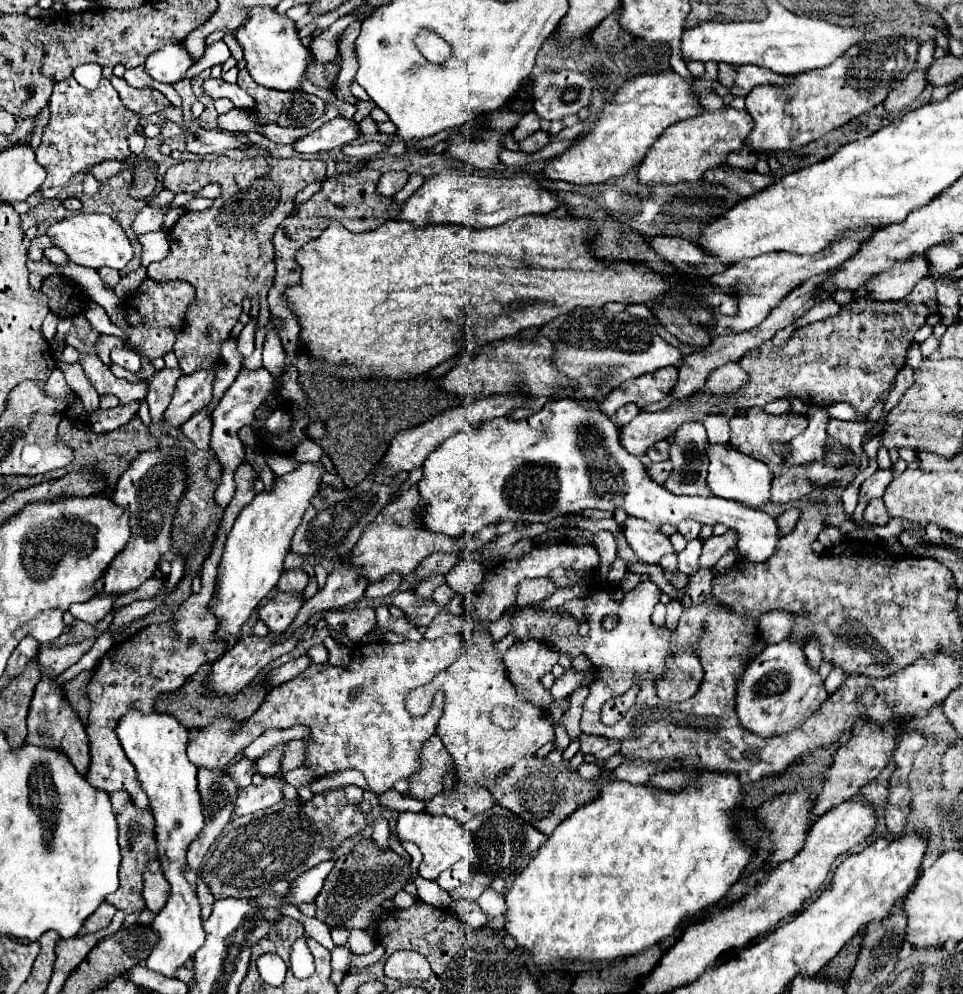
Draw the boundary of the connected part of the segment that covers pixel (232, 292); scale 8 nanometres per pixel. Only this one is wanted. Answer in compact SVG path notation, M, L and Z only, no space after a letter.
M219 155L215 159L203 159L203 161L183 161L179 165L173 165L167 173L165 173L165 189L171 191L187 191L187 193L195 193L201 187L205 187L207 183L221 183L223 193L221 197L215 199L213 207L207 211L199 211L199 213L183 213L179 217L179 221L173 225L173 229L169 229L167 239L171 243L171 253L159 261L159 263L151 263L147 267L147 275L157 281L157 283L165 283L165 281L187 281L195 287L195 295L197 301L195 305L189 309L187 319L185 319L185 327L177 337L177 343L173 345L173 353L177 355L177 361L181 365L181 371L185 375L191 375L195 371L201 369L213 369L215 363L219 361L219 351L223 341L229 337L231 329L235 327L235 323L239 321L241 315L241 303L245 297L260 297L260 322L257 329L263 328L270 319L270 312L267 301L267 291L271 287L271 281L275 277L275 263L273 263L273 233L279 227L279 223L291 215L293 211L293 201L295 195L305 189L309 183L315 181L323 181L325 179L325 163L311 159L299 159L299 157L291 157L291 159L277 159L277 157L245 157L245 159L231 159L225 155Z

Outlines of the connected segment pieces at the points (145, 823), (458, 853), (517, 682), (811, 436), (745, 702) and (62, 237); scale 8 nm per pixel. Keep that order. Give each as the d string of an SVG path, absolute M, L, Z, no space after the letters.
M117 791L111 793L111 803L113 803L113 811L117 817L117 825L119 825L119 847L121 847L121 867L119 867L119 889L107 897L109 905L115 905L121 911L133 913L133 911L141 911L145 907L145 899L141 897L141 881L143 881L143 873L145 873L145 865L149 861L159 859L157 857L157 843L155 843L155 821L153 821L153 811L147 809L139 809L133 801L129 801L129 793L125 791Z
M425 811L399 813L395 829L397 829L399 839L413 841L421 849L423 863L419 865L419 875L423 879L437 879L439 873L443 873L445 869L455 865L459 859L463 859L471 847L471 837L469 837L469 833L465 833L465 827L445 815L431 815Z
M515 643L507 649L503 661L517 699L537 705L539 709L549 709L553 697L541 685L541 677L549 673L551 667L559 661L559 653L549 649L545 643Z
M809 407L809 425L807 429L791 441L791 455L785 459L783 467L791 468L797 465L807 465L811 461L821 461L825 457L825 429L829 421L827 407Z
M783 639L781 643L765 645L765 649L749 661L737 685L737 715L745 729L763 737L793 731L829 697L821 675L809 669L803 647L805 641L801 639Z
M77 213L71 217L65 217L61 223L55 223L49 227L47 235L55 241L55 245L61 245L61 249L67 251L65 245L69 245L69 259L77 265L83 267L113 267L113 269L123 269L131 259L133 259L133 245L123 229L123 225L113 219L107 213Z

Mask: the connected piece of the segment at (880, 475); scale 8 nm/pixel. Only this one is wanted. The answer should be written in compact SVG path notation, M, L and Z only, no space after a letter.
M881 469L881 471L875 471L867 481L863 481L861 485L861 491L859 491L859 503L857 503L857 509L853 513L853 519L855 523L861 523L863 521L863 511L867 507L867 503L873 499L873 497L883 497L887 485L893 481L893 471L891 469Z

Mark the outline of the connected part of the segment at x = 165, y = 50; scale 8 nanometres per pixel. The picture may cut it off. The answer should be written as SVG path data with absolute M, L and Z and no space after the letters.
M161 41L161 47L145 61L149 77L161 83L179 83L197 59L185 49L185 41Z

